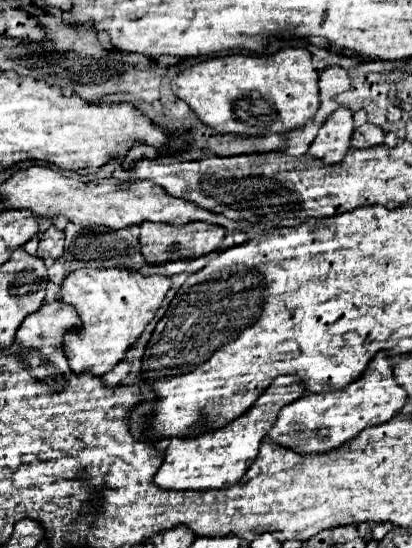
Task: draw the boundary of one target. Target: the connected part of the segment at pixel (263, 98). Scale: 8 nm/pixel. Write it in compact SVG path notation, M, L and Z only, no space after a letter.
M283 48L271 56L245 56L231 54L221 58L211 58L181 70L173 82L171 90L177 98L185 100L191 110L201 118L205 126L215 128L217 132L245 134L245 136L265 136L265 134L283 134L307 122L319 110L319 75L313 68L311 52L305 48Z

